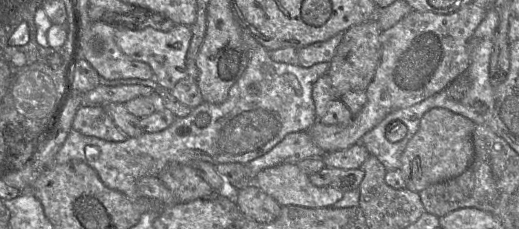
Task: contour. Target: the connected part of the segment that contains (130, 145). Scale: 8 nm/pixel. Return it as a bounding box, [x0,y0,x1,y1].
[56,27,330,200]

